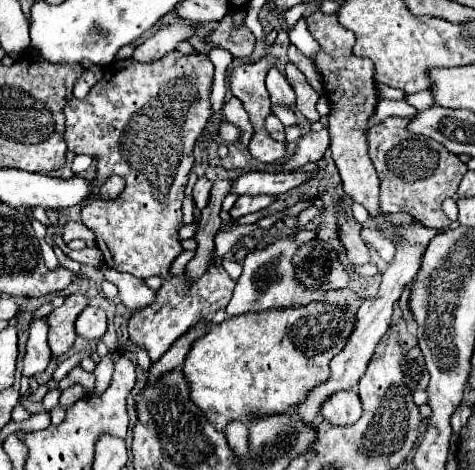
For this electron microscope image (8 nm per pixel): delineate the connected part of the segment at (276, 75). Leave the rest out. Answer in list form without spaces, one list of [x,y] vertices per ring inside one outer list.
[[[272,68],[268,72],[266,88],[270,92],[272,106],[284,106],[284,108],[290,108],[290,110],[296,108],[296,94],[294,94],[292,86],[288,84],[288,80],[284,78],[284,74],[278,68]]]

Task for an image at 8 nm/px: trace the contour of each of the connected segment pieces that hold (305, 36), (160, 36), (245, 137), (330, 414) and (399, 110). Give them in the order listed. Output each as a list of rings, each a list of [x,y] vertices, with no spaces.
[[[300,18],[300,20],[296,22],[296,26],[290,30],[290,42],[292,42],[304,56],[308,56],[308,58],[312,58],[314,54],[320,52],[320,44],[318,44],[318,42],[312,38],[312,34],[308,32],[304,18]]]
[[[182,20],[176,24],[164,26],[158,32],[154,32],[148,40],[144,40],[142,44],[136,46],[132,60],[136,60],[136,62],[160,60],[164,54],[172,52],[180,40],[186,40],[192,32],[194,32],[194,26],[188,22],[182,22]]]
[[[230,98],[226,104],[224,104],[224,118],[226,122],[234,124],[240,128],[240,144],[244,144],[244,147],[248,146],[250,142],[250,136],[252,136],[252,124],[248,120],[248,114],[244,109],[242,102],[238,98]]]
[[[340,390],[332,394],[324,404],[320,414],[334,426],[350,426],[358,422],[362,416],[362,404],[358,398],[358,392],[352,390]]]
[[[378,100],[376,108],[374,108],[374,114],[372,114],[372,118],[368,120],[366,132],[372,130],[376,124],[384,122],[388,116],[406,116],[406,118],[410,118],[410,116],[414,116],[416,112],[418,112],[418,110],[412,108],[412,106],[408,106],[404,100]]]

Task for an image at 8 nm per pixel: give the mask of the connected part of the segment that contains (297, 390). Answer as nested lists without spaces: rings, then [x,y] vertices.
[[[312,302],[304,308],[282,308],[260,314],[242,314],[222,324],[212,324],[210,330],[198,338],[184,362],[184,376],[190,384],[192,402],[204,412],[206,420],[214,424],[216,430],[224,432],[232,420],[244,424],[262,418],[288,412],[290,406],[296,406],[306,398],[306,392],[316,384],[324,382],[330,374],[328,362],[336,356],[350,336],[354,326],[354,312],[344,306],[332,306],[326,302]]]

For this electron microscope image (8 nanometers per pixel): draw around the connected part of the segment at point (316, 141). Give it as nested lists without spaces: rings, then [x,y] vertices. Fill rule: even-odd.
[[[322,128],[320,132],[308,132],[300,138],[294,158],[288,160],[286,164],[282,164],[282,168],[294,170],[308,162],[318,162],[324,158],[324,152],[328,150],[328,146],[330,146],[330,132],[326,128]]]

